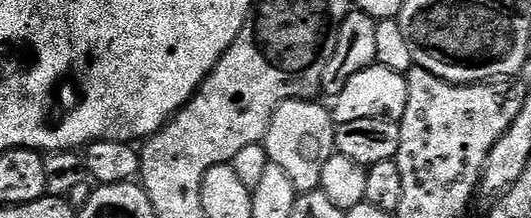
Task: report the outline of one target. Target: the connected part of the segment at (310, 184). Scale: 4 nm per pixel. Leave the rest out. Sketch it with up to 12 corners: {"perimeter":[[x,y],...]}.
{"perimeter":[[281,103],[262,142],[297,194],[336,152],[329,106]]}

